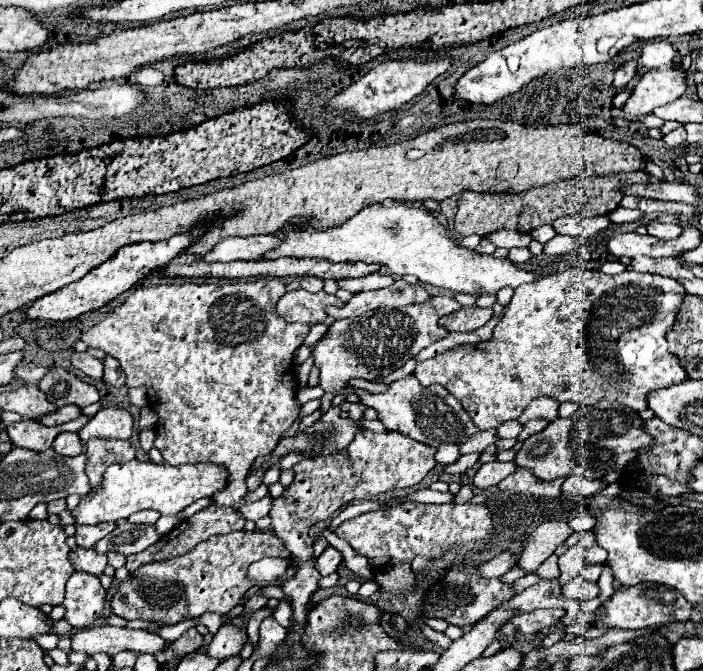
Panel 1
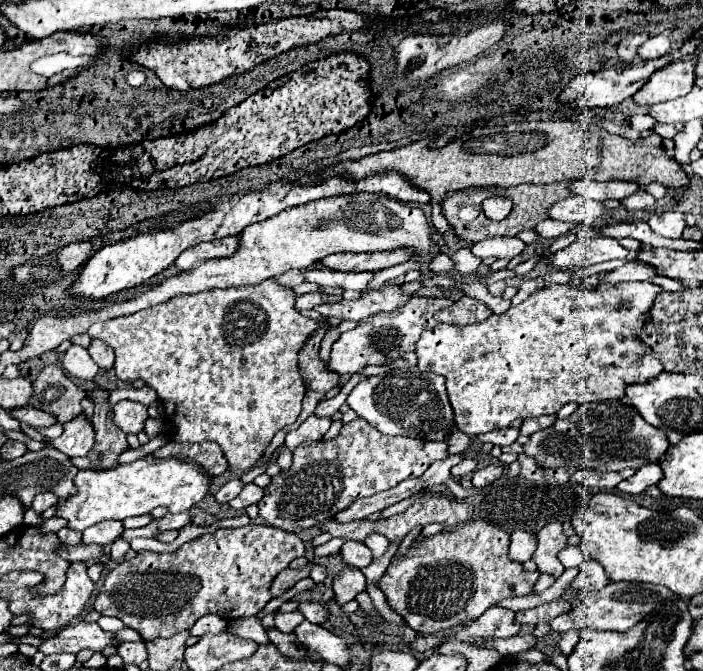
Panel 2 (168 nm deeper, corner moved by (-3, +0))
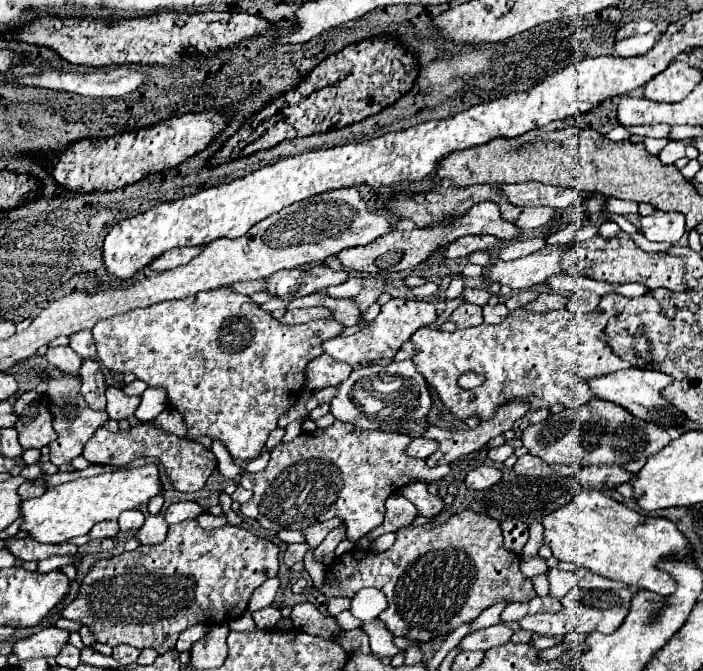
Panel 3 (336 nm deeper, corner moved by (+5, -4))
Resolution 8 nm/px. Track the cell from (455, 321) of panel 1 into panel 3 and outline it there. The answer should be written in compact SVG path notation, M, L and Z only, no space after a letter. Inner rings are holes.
M466 302L466 304L458 306L440 328L452 332L452 330L458 330L458 328L478 326L478 324L482 324L482 322L484 322L484 318L482 318L482 308L476 306L476 304L468 304L468 302Z

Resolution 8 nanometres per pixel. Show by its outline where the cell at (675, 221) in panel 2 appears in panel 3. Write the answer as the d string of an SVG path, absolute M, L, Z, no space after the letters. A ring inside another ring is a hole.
M654 210L654 214L640 218L642 234L652 242L676 244L684 236L684 216L678 212Z

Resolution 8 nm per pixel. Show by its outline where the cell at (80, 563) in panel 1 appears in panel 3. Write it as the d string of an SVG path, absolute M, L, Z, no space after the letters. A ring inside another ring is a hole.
M24 538L24 540L14 540L8 544L8 550L22 560L44 560L48 556L74 556L78 552L78 546L74 546L72 542L66 544L40 544L36 540Z

